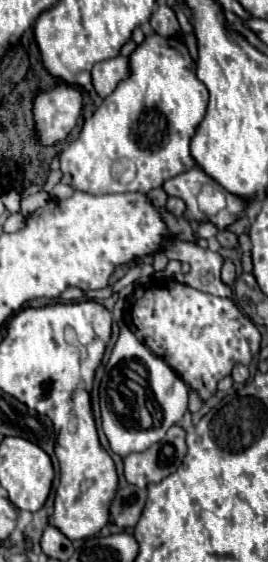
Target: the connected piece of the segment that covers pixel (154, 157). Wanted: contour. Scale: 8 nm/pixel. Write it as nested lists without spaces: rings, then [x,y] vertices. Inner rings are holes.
[[[150,33],[142,45],[130,55],[130,77],[122,81],[112,95],[108,95],[102,105],[94,111],[90,119],[84,121],[84,127],[62,153],[60,153],[60,171],[72,175],[72,187],[76,191],[100,195],[100,193],[122,193],[122,191],[140,191],[148,193],[150,189],[162,187],[170,177],[180,175],[194,167],[194,157],[190,153],[190,137],[194,127],[202,121],[202,115],[208,107],[208,91],[204,83],[196,77],[196,63],[188,55],[184,41],[172,37],[164,39],[156,33]],[[134,165],[134,177],[118,175],[124,169]]]

